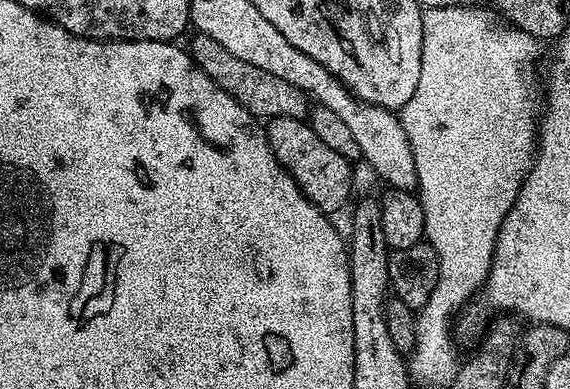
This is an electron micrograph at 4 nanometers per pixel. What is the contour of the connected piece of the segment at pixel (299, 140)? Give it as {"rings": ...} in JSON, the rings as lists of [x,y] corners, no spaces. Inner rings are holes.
{"rings":[[[273,118],[267,123],[266,133],[268,143],[278,160],[278,164],[287,173],[296,179],[298,188],[307,198],[310,199],[319,210],[325,214],[335,215],[335,210],[340,210],[344,206],[344,201],[352,194],[352,166],[345,155],[334,152],[314,136],[311,125],[307,121],[298,118]]]}

